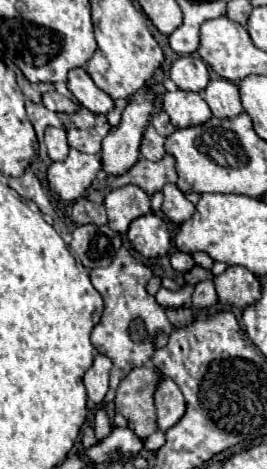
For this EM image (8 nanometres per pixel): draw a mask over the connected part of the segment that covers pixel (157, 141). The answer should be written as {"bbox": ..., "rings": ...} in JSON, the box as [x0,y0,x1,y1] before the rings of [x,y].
{"bbox":[140,124,166,162],"rings":[[[148,124],[146,132],[144,132],[140,152],[142,152],[142,156],[144,156],[144,158],[154,160],[154,162],[158,162],[158,160],[166,154],[166,150],[164,150],[164,136],[156,134],[156,130],[154,130],[154,126],[152,126],[152,124]]]}

